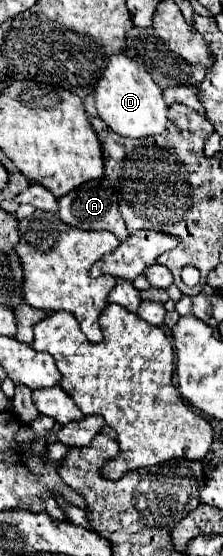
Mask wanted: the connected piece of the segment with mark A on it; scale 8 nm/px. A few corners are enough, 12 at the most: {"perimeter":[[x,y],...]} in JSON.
{"perimeter":[[104,178],[59,200],[59,218],[73,228],[129,236],[117,194]]}

